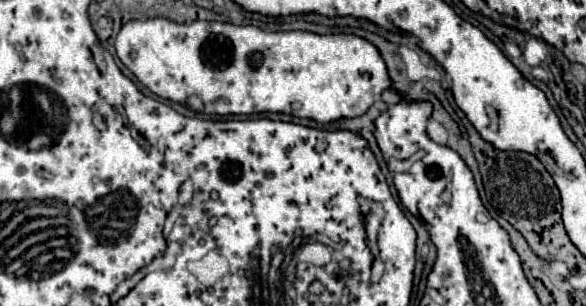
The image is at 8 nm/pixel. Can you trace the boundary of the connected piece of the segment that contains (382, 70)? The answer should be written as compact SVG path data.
M148 18L148 20L130 20L124 24L124 28L118 32L116 38L116 54L122 60L122 64L156 96L168 98L172 102L186 104L190 96L196 96L202 100L202 112L204 114L262 114L262 112L284 112L292 114L298 118L312 118L320 124L334 122L338 118L354 118L364 114L376 100L380 98L382 92L392 90L392 78L388 76L386 62L380 56L380 50L368 42L366 38L354 36L354 34L314 34L314 32L302 32L302 30L292 30L292 32L264 32L258 26L236 26L230 22L204 22L204 20L194 20L194 22L176 22L170 18Z

